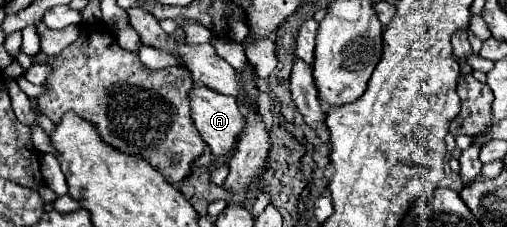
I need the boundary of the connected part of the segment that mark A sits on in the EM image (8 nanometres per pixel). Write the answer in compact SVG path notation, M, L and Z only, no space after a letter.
M204 85L192 87L190 93L188 93L188 99L190 99L192 123L196 125L198 133L206 141L206 145L212 149L212 153L226 155L234 147L236 137L240 135L240 131L244 127L244 115L242 115L242 111L238 107L238 101L234 97L230 97L230 95L214 93L210 87L204 87Z

